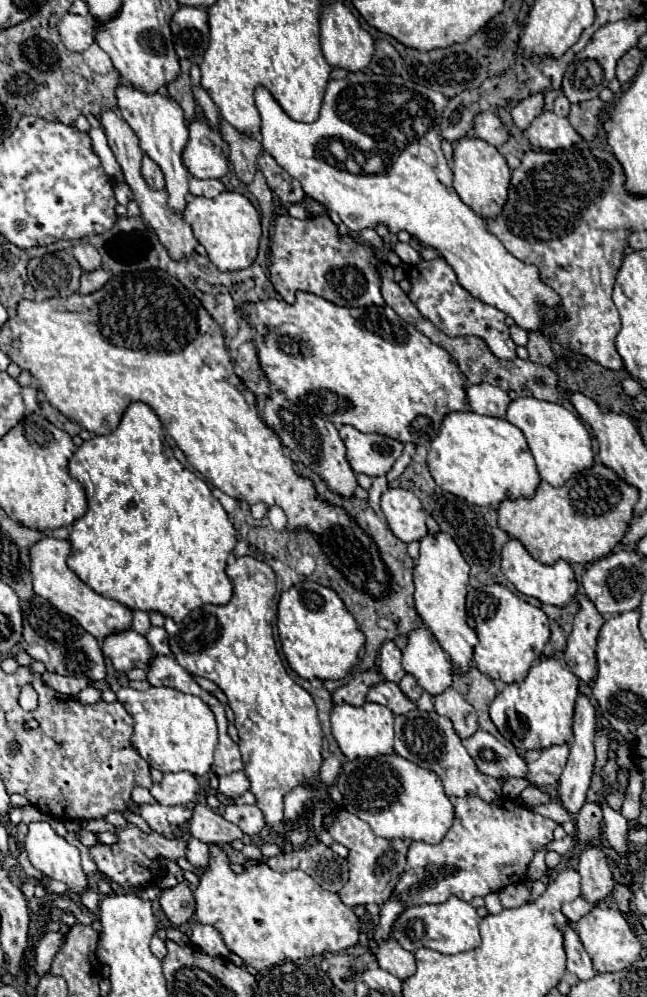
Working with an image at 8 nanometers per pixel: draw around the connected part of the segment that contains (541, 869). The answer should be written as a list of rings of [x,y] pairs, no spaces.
[[[539,850],[535,853],[535,856],[531,863],[529,864],[527,871],[527,878],[531,881],[540,880],[544,875],[547,866],[545,864],[545,856],[547,854],[546,850]]]

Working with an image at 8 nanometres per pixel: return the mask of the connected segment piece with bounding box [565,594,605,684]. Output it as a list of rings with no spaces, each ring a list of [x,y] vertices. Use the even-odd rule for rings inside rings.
[[[577,594],[577,598],[581,604],[581,610],[575,616],[573,632],[567,640],[565,664],[579,680],[583,680],[585,684],[591,684],[597,678],[595,648],[597,648],[597,634],[605,618],[593,608],[587,596]]]

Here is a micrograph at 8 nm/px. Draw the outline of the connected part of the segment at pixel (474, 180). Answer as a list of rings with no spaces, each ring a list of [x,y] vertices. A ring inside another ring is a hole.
[[[461,138],[455,142],[453,156],[453,186],[459,198],[481,218],[493,220],[503,212],[511,182],[511,170],[499,150],[477,138]]]

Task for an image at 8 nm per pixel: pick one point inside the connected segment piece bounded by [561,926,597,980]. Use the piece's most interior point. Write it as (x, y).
(578, 961)

